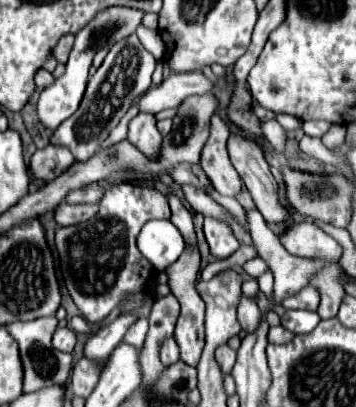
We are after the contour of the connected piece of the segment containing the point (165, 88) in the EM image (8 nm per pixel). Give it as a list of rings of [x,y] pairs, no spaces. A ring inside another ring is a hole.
[[[178,72],[164,78],[160,86],[148,88],[138,100],[140,112],[160,112],[166,108],[176,108],[184,98],[192,94],[204,94],[214,90],[214,84],[202,72]]]

